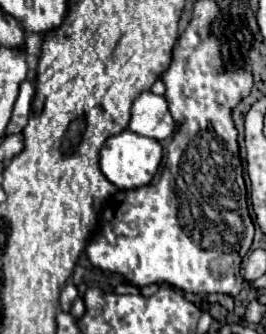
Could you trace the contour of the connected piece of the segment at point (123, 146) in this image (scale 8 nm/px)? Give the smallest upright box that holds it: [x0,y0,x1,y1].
[101,130,161,190]

